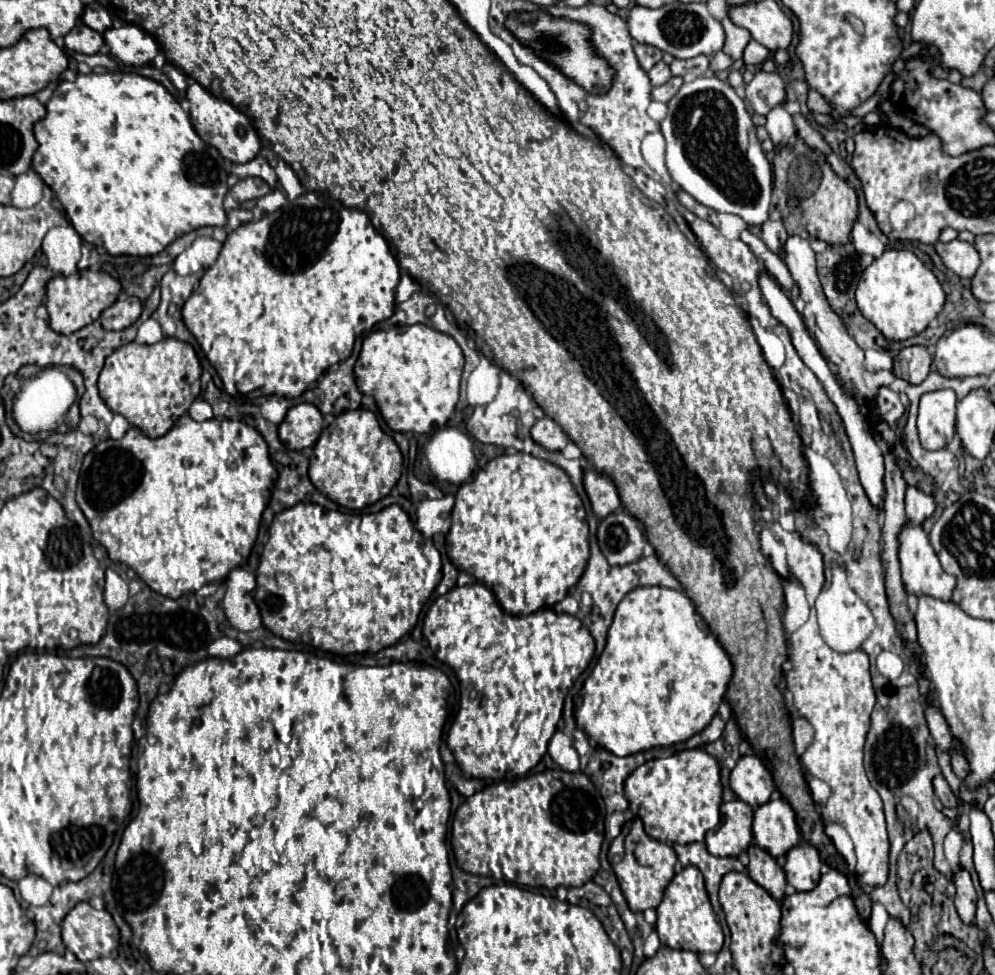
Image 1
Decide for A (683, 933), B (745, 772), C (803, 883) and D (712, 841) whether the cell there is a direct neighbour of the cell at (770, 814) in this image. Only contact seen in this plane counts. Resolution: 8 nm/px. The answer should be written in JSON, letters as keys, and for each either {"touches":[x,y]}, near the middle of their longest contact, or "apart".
{"A":"apart","B":{"touches":[762,804]},"C":{"touches":[790,849]},"D":{"touches":[752,827]}}

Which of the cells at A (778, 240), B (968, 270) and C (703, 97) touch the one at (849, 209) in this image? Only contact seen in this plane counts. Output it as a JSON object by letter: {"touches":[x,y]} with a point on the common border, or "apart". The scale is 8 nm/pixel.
{"A":{"touches":[784,227]},"B":"apart","C":{"touches":[772,181]}}

